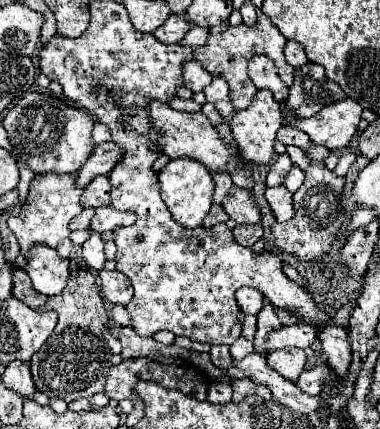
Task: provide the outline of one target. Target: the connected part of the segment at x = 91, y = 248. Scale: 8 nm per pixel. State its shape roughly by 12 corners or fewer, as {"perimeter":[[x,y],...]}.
{"perimeter":[[99,232],[83,242],[83,258],[91,270],[103,270],[105,240]]}

